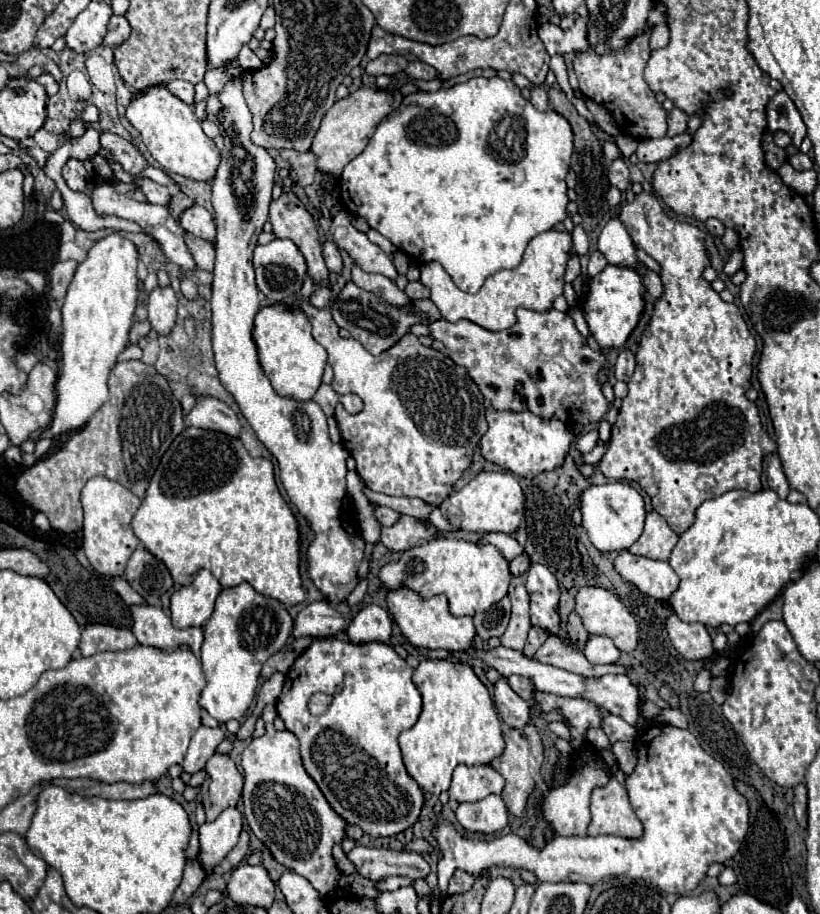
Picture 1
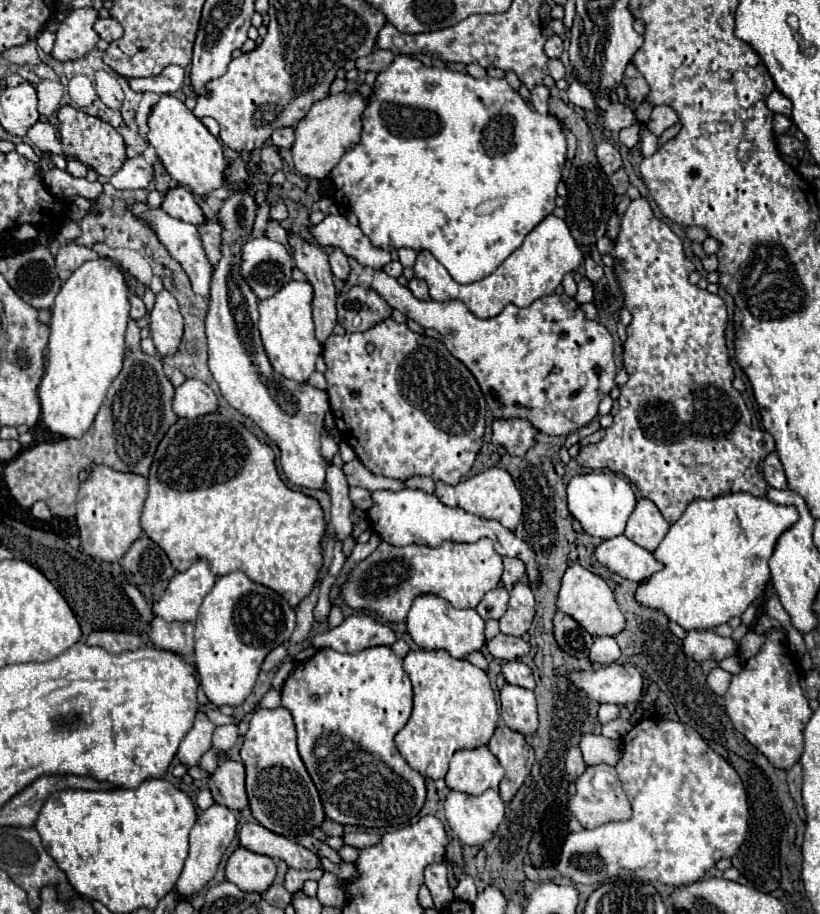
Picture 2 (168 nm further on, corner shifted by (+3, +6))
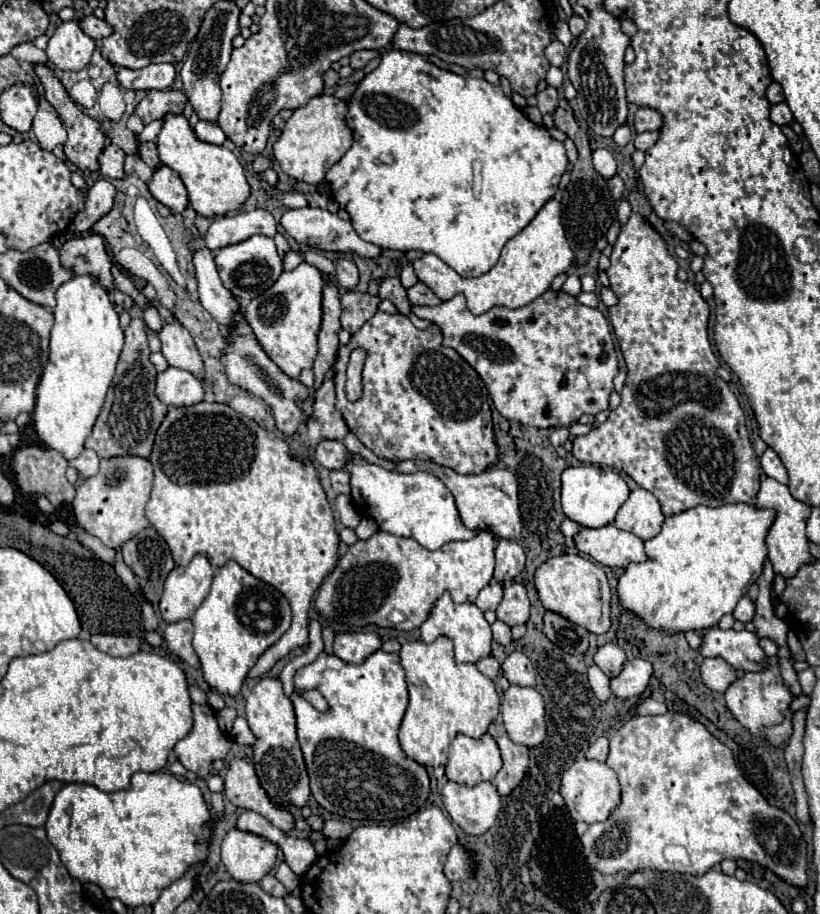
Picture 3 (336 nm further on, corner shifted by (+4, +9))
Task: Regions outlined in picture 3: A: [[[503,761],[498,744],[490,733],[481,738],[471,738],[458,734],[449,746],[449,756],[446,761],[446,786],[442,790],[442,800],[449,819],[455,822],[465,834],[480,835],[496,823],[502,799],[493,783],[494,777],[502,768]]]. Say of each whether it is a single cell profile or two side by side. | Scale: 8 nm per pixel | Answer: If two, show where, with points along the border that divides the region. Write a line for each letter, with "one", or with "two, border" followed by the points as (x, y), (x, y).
A: two, border (446, 780), (469, 786), (481, 781), (492, 781)

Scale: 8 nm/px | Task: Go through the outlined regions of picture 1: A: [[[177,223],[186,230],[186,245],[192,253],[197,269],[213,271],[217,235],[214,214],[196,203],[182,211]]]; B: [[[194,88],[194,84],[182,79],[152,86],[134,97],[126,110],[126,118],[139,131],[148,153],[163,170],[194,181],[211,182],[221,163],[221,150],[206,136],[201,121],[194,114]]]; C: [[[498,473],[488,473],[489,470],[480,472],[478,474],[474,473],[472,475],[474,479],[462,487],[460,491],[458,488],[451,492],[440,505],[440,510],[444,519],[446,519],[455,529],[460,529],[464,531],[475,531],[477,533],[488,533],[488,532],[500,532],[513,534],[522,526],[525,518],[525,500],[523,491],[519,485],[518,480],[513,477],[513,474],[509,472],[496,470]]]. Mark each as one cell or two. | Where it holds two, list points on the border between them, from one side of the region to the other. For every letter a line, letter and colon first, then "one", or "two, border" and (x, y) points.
A: two, border (187, 233), (190, 232), (195, 236), (200, 236), (214, 243)
B: two, border (164, 84), (168, 90), (191, 106)
C: one

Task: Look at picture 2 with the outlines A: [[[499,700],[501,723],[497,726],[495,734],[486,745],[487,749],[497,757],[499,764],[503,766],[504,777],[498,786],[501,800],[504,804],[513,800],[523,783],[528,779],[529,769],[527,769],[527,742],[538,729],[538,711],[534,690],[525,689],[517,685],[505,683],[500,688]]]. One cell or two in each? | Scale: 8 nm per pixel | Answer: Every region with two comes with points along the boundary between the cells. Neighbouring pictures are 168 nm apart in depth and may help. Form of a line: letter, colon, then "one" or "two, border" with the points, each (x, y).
A: two, border (502, 724), (515, 730), (528, 737)

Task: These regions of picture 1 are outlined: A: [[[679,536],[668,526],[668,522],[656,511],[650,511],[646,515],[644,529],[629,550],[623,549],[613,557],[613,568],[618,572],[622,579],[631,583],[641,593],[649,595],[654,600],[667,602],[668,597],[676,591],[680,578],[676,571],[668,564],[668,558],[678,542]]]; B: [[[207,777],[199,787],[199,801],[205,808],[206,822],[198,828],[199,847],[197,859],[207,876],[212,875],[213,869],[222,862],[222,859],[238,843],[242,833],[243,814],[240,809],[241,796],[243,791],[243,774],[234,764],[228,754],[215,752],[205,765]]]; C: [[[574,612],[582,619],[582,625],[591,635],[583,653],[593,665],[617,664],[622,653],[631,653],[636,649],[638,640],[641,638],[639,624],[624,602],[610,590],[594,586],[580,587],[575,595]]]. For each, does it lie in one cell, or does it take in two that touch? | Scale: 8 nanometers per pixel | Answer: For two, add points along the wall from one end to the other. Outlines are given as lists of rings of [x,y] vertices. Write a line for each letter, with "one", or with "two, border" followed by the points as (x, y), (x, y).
A: two, border (629, 549), (633, 554), (666, 561)
B: two, border (239, 807), (227, 806), (212, 820), (206, 822)
C: two, border (591, 635), (601, 634), (607, 636), (621, 653)

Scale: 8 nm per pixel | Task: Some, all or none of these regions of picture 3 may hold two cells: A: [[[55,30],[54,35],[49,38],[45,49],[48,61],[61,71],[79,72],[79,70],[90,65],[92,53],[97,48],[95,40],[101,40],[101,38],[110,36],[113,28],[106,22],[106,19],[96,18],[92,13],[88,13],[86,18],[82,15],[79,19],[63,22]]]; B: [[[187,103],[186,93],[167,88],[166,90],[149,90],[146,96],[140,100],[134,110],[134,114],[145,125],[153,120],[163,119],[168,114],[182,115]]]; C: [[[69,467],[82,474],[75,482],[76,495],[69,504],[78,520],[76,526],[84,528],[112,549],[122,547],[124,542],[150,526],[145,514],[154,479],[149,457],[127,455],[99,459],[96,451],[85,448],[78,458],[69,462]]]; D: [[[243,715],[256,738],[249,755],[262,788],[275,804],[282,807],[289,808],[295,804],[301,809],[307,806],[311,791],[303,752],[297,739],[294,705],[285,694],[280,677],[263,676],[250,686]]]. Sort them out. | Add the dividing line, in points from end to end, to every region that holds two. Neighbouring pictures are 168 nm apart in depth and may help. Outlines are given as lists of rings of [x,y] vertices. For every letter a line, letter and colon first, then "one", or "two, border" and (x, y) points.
A: two, border (79, 19), (79, 27), (94, 41)
B: one
C: two, border (100, 459), (98, 470), (76, 485)
D: one

